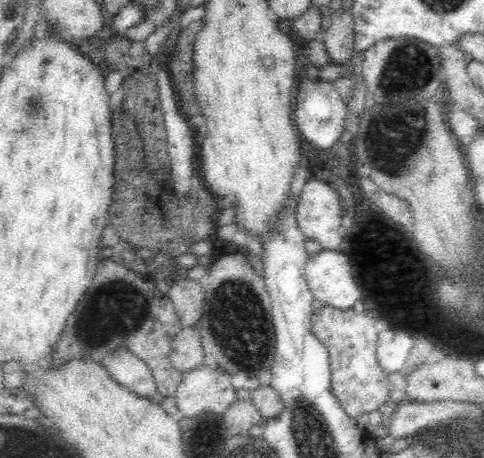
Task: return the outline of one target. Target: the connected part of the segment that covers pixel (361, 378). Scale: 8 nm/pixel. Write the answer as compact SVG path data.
M323 306L312 316L312 335L327 346L331 372L331 390L344 408L346 415L358 416L378 411L390 401L386 371L382 371L376 359L379 332L375 320L367 312L356 313L353 308L342 310Z

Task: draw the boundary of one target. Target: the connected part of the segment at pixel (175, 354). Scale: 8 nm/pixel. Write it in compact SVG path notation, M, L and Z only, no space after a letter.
M184 327L174 336L169 354L173 368L181 373L194 370L202 365L204 351L199 330Z

